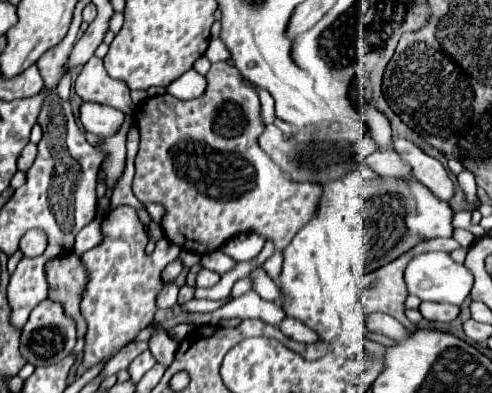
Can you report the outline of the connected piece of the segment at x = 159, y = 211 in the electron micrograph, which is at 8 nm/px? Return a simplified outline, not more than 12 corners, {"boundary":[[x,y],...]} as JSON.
{"boundary":[[144,204],[152,222],[162,228],[162,204]]}

